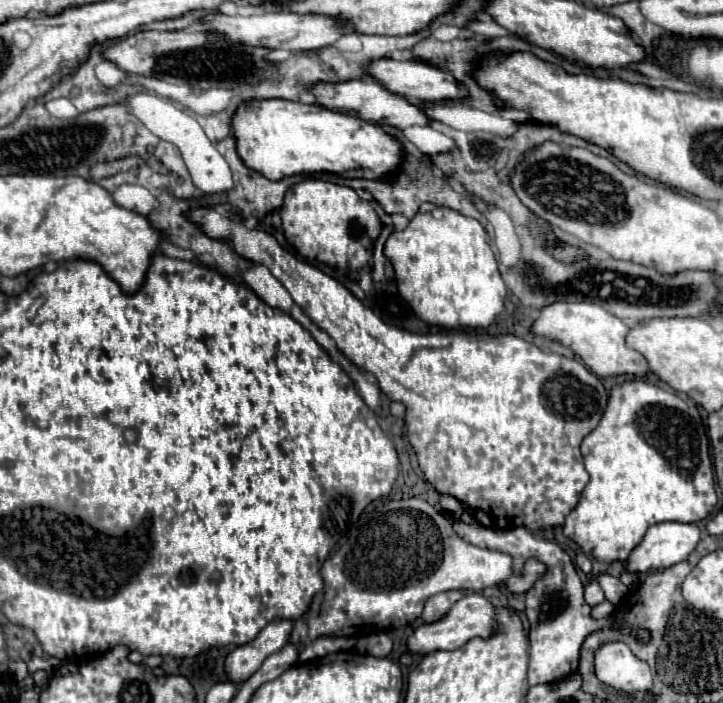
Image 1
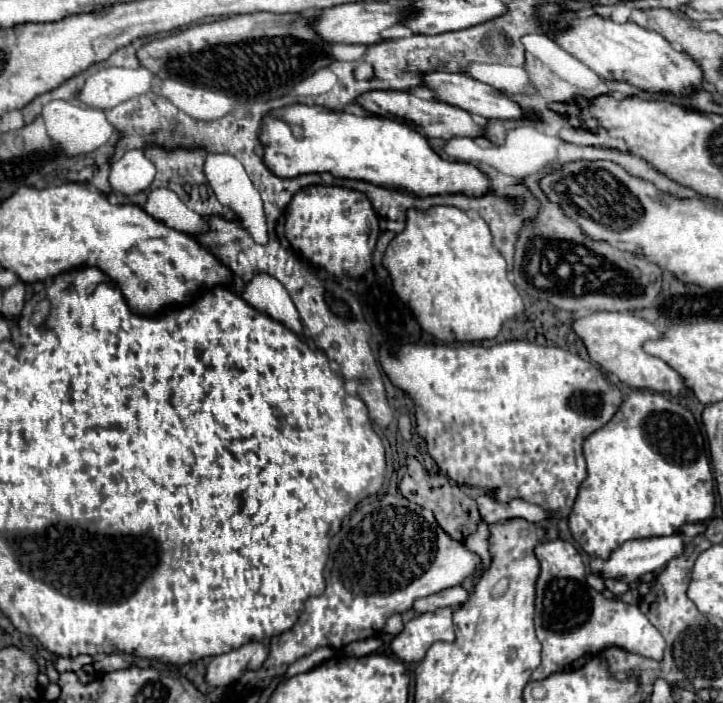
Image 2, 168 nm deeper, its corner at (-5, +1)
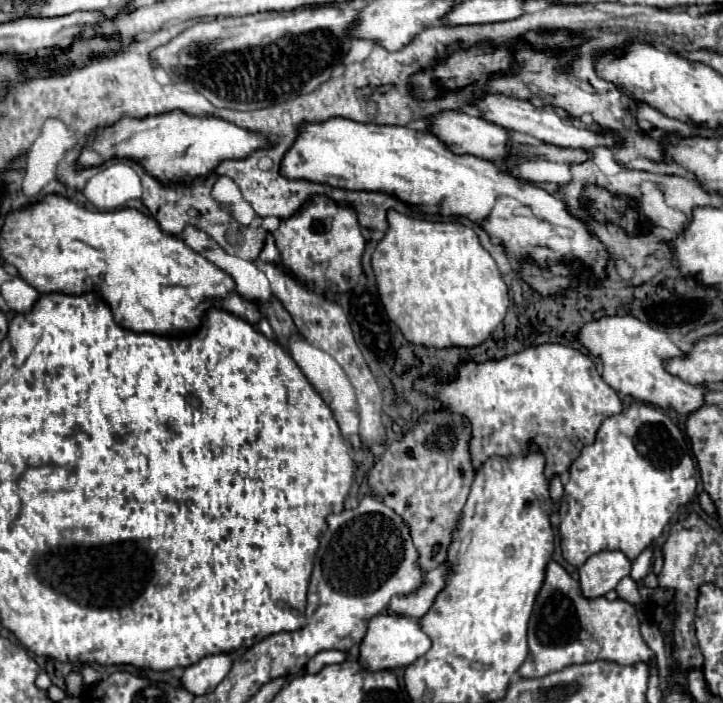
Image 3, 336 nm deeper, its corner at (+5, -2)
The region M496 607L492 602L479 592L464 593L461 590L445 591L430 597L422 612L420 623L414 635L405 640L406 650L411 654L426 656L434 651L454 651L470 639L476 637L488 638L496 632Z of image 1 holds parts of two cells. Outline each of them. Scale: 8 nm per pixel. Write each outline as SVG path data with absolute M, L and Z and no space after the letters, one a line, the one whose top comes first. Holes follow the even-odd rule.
M451 590L430 597L426 602L420 621L429 624L442 620L450 612L450 609L453 608L453 605L461 601L462 596L464 596L464 591Z
M464 593L461 601L454 604L442 620L429 624L426 622L418 623L416 626L420 625L420 627L414 631L414 635L408 639L408 642L405 640L406 650L411 654L426 656L426 654L434 651L449 652L460 649L470 639L476 637L491 637L497 628L496 609L492 602L481 593Z

